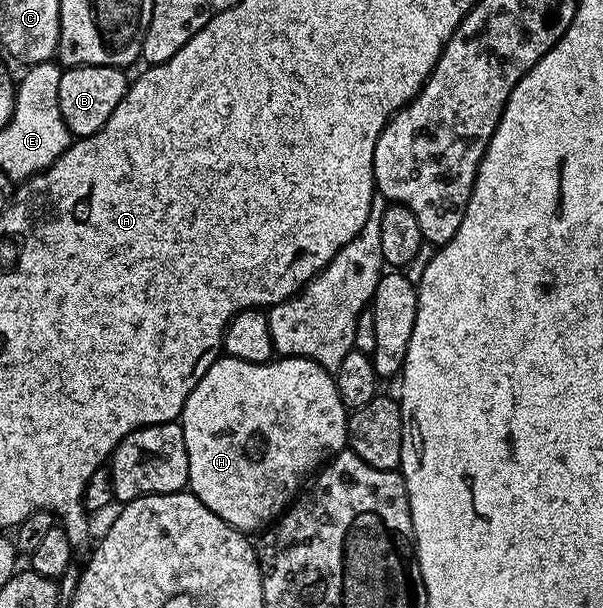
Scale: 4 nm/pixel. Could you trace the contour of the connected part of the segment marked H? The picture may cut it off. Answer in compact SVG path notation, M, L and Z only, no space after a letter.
M221 355L215 360L213 367L209 367L209 371L205 371L205 375L201 375L201 383L197 383L197 387L193 387L193 391L183 408L181 424L185 435L185 451L189 451L190 492L194 493L197 499L201 499L201 503L205 503L205 507L209 507L209 511L213 511L234 529L247 535L251 535L254 529L260 528L259 530L262 530L264 527L270 526L294 502L297 494L304 488L305 482L316 470L326 465L342 449L348 448L348 416L349 411L341 403L341 395L335 386L334 376L309 359L304 357L279 357L265 363L249 363L245 359Z

